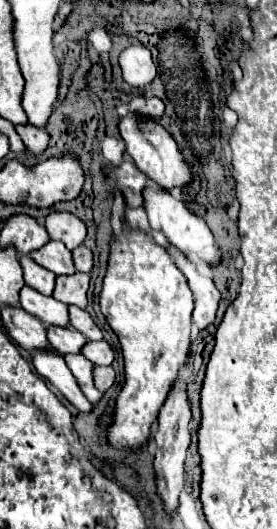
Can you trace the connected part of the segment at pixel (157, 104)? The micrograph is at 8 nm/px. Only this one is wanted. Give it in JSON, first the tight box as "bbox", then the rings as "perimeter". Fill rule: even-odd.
{"bbox":[139,98,165,118],"perimeter":[[[147,98],[147,100],[145,100],[145,106],[139,110],[139,114],[159,118],[159,116],[163,114],[163,110],[165,110],[165,106],[163,106],[163,102],[161,102],[159,98]]]}

